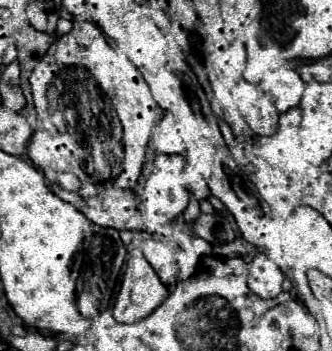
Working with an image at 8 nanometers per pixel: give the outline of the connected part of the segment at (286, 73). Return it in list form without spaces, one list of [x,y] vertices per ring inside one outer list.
[[[279,67],[275,71],[265,71],[263,73],[259,89],[273,99],[277,111],[285,111],[289,107],[299,105],[305,83],[295,69]]]

